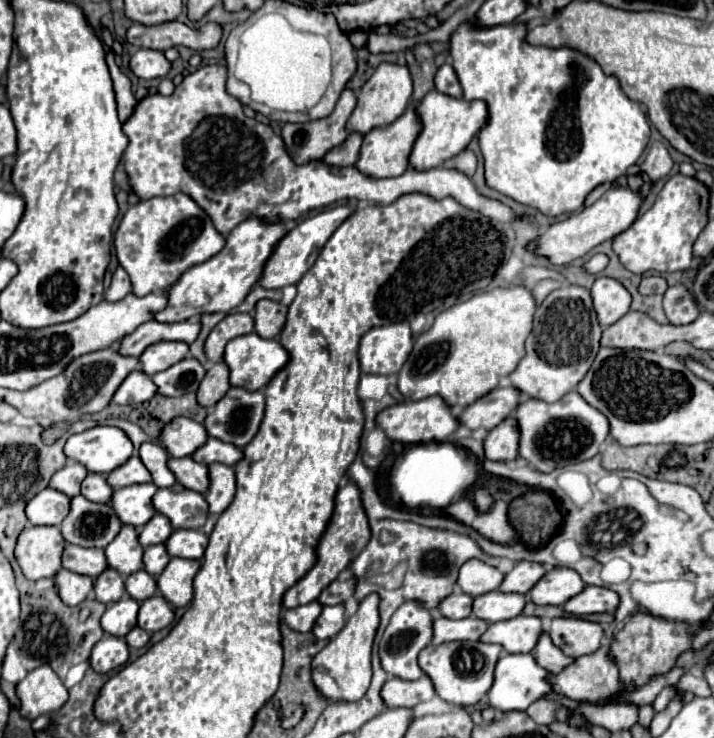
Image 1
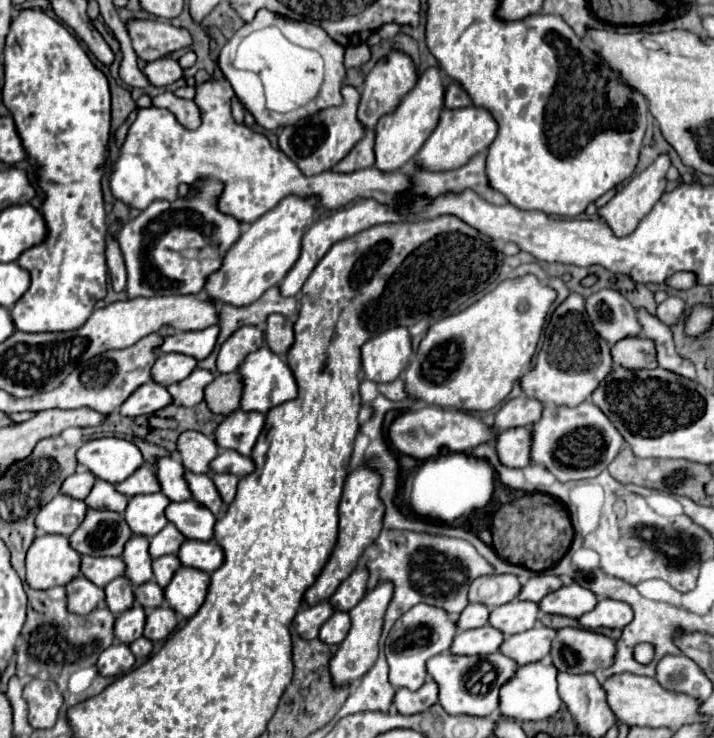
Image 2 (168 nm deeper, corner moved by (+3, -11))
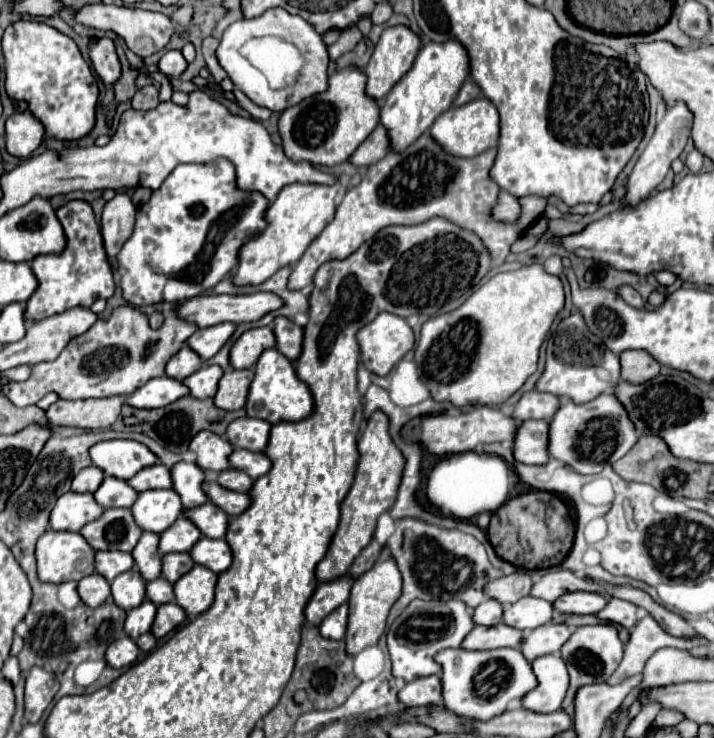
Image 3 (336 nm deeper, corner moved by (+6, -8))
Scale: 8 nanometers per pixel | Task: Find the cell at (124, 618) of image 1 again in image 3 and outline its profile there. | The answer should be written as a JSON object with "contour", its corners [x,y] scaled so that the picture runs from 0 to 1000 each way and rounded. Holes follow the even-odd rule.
{"contour":[[[207,812],[202,817],[196,817],[193,822],[188,822],[185,828],[179,828],[176,844],[174,844],[174,855],[179,858],[179,863],[193,866],[199,858],[210,855],[216,833],[218,833],[218,820]]]}

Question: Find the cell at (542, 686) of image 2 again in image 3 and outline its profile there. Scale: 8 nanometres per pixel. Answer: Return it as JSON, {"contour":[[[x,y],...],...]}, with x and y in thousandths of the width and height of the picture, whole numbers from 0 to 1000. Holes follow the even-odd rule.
{"contour":[[[762,888],[745,896],[754,928],[745,939],[731,944],[731,958],[748,966],[773,966],[784,961],[784,953],[796,936],[796,909],[782,888]]]}

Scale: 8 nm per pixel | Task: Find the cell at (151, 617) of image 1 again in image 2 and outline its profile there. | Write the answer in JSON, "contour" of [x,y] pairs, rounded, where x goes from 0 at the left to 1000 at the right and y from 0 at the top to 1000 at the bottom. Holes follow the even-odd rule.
{"contour":[[[223,821],[206,832],[200,862],[209,867],[231,867],[248,848],[248,832],[237,821]]]}

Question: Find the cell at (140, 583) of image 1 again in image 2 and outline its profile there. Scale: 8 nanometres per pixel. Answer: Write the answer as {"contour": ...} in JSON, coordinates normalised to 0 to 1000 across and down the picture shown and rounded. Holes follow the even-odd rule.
{"contour":[[[209,786],[206,791],[189,797],[189,810],[203,827],[214,827],[231,816],[231,799],[217,786]]]}

